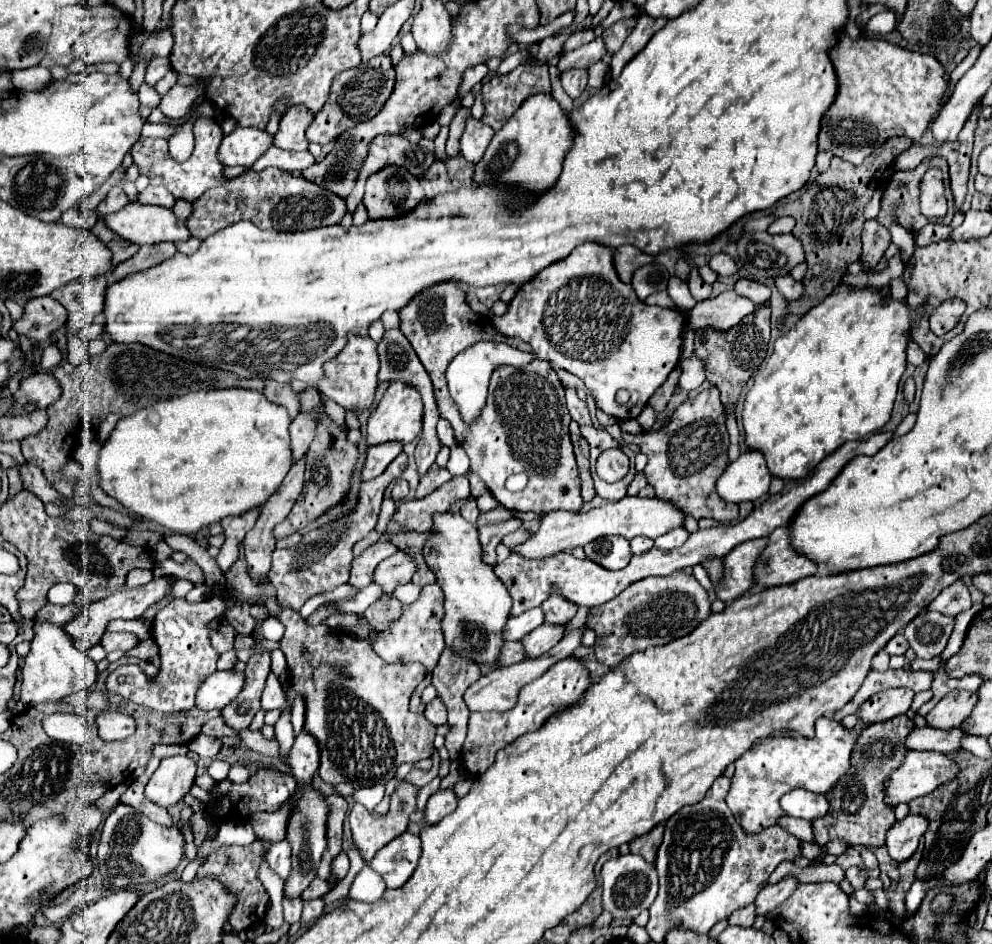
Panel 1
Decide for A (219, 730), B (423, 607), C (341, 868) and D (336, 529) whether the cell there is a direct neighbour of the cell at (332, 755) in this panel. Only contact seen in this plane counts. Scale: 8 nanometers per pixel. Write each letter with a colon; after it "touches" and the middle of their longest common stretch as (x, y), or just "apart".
A: apart
B: touches (404, 663)
C: apart
D: touches (288, 607)

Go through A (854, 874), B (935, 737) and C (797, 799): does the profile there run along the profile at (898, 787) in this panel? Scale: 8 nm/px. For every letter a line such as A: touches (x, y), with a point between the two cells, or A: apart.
A: apart
B: touches (928, 751)
C: apart

